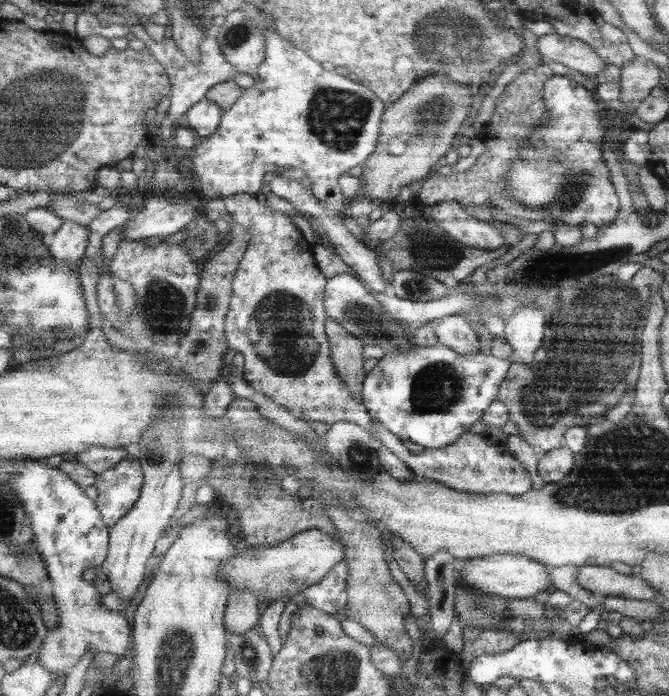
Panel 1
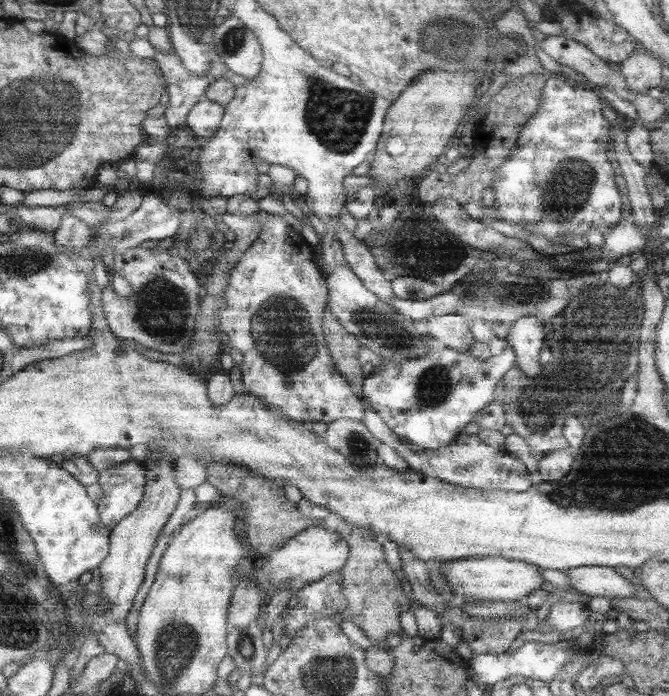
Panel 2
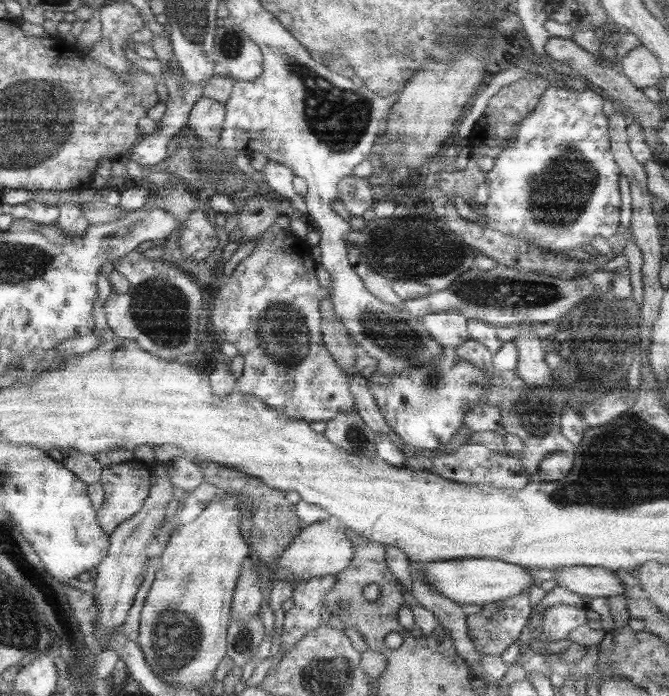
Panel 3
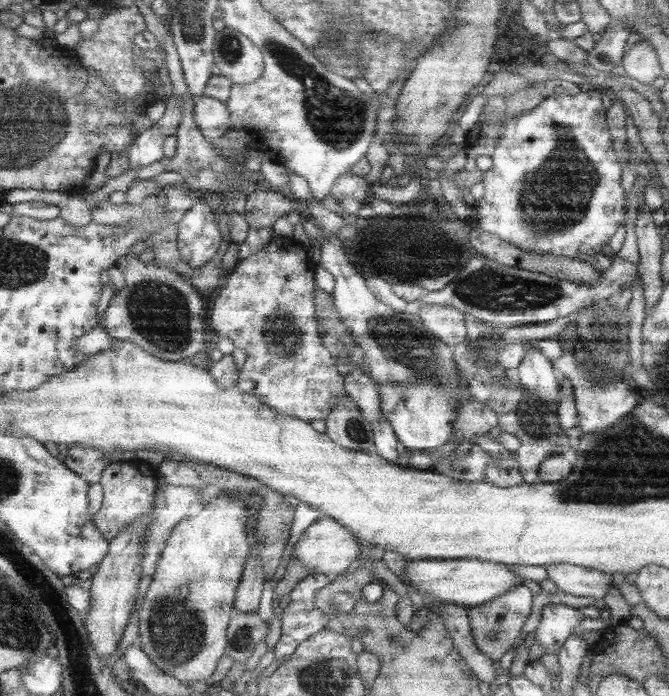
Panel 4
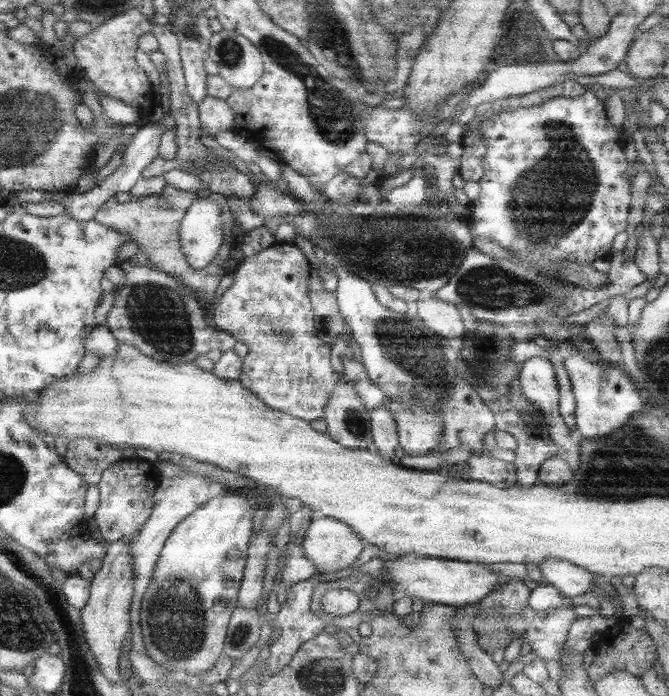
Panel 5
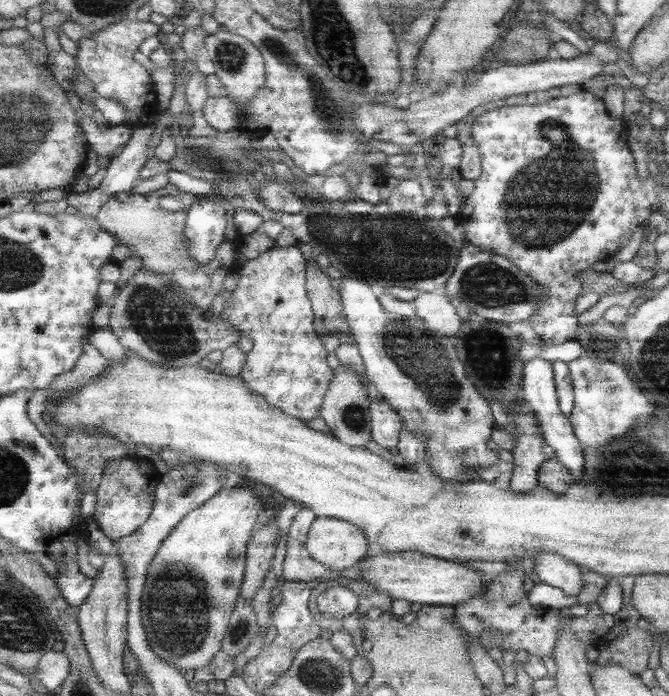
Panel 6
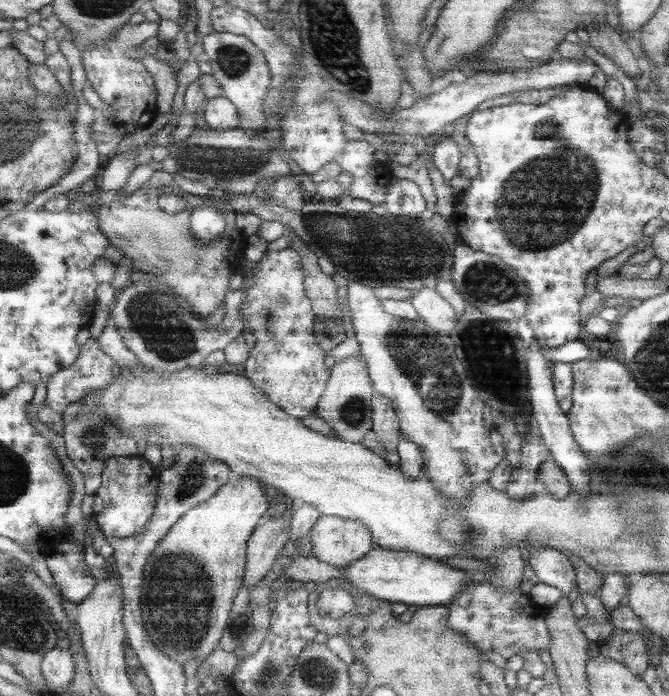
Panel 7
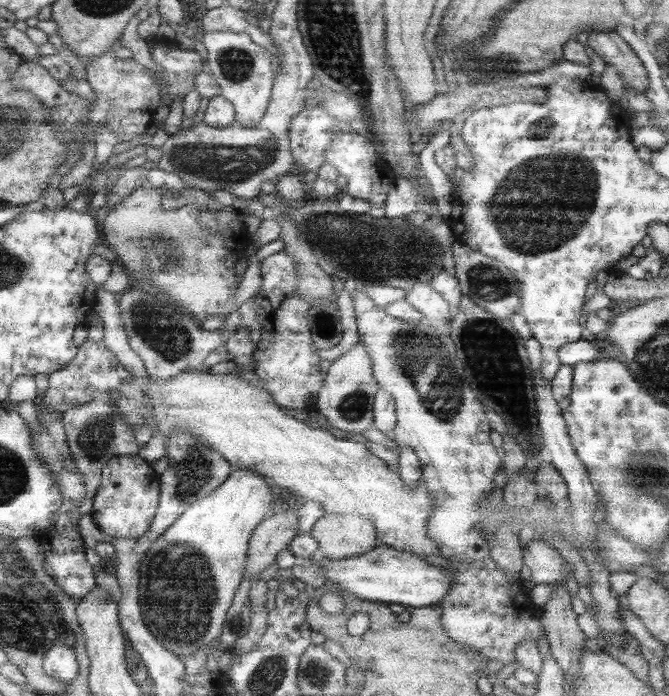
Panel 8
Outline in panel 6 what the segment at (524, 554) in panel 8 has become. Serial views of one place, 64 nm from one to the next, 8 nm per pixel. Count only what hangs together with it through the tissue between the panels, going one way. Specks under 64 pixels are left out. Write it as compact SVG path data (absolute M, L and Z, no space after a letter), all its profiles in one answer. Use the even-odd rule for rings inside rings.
M539 553L532 561L537 582L562 590L565 597L578 595L580 568L574 562L555 553Z

